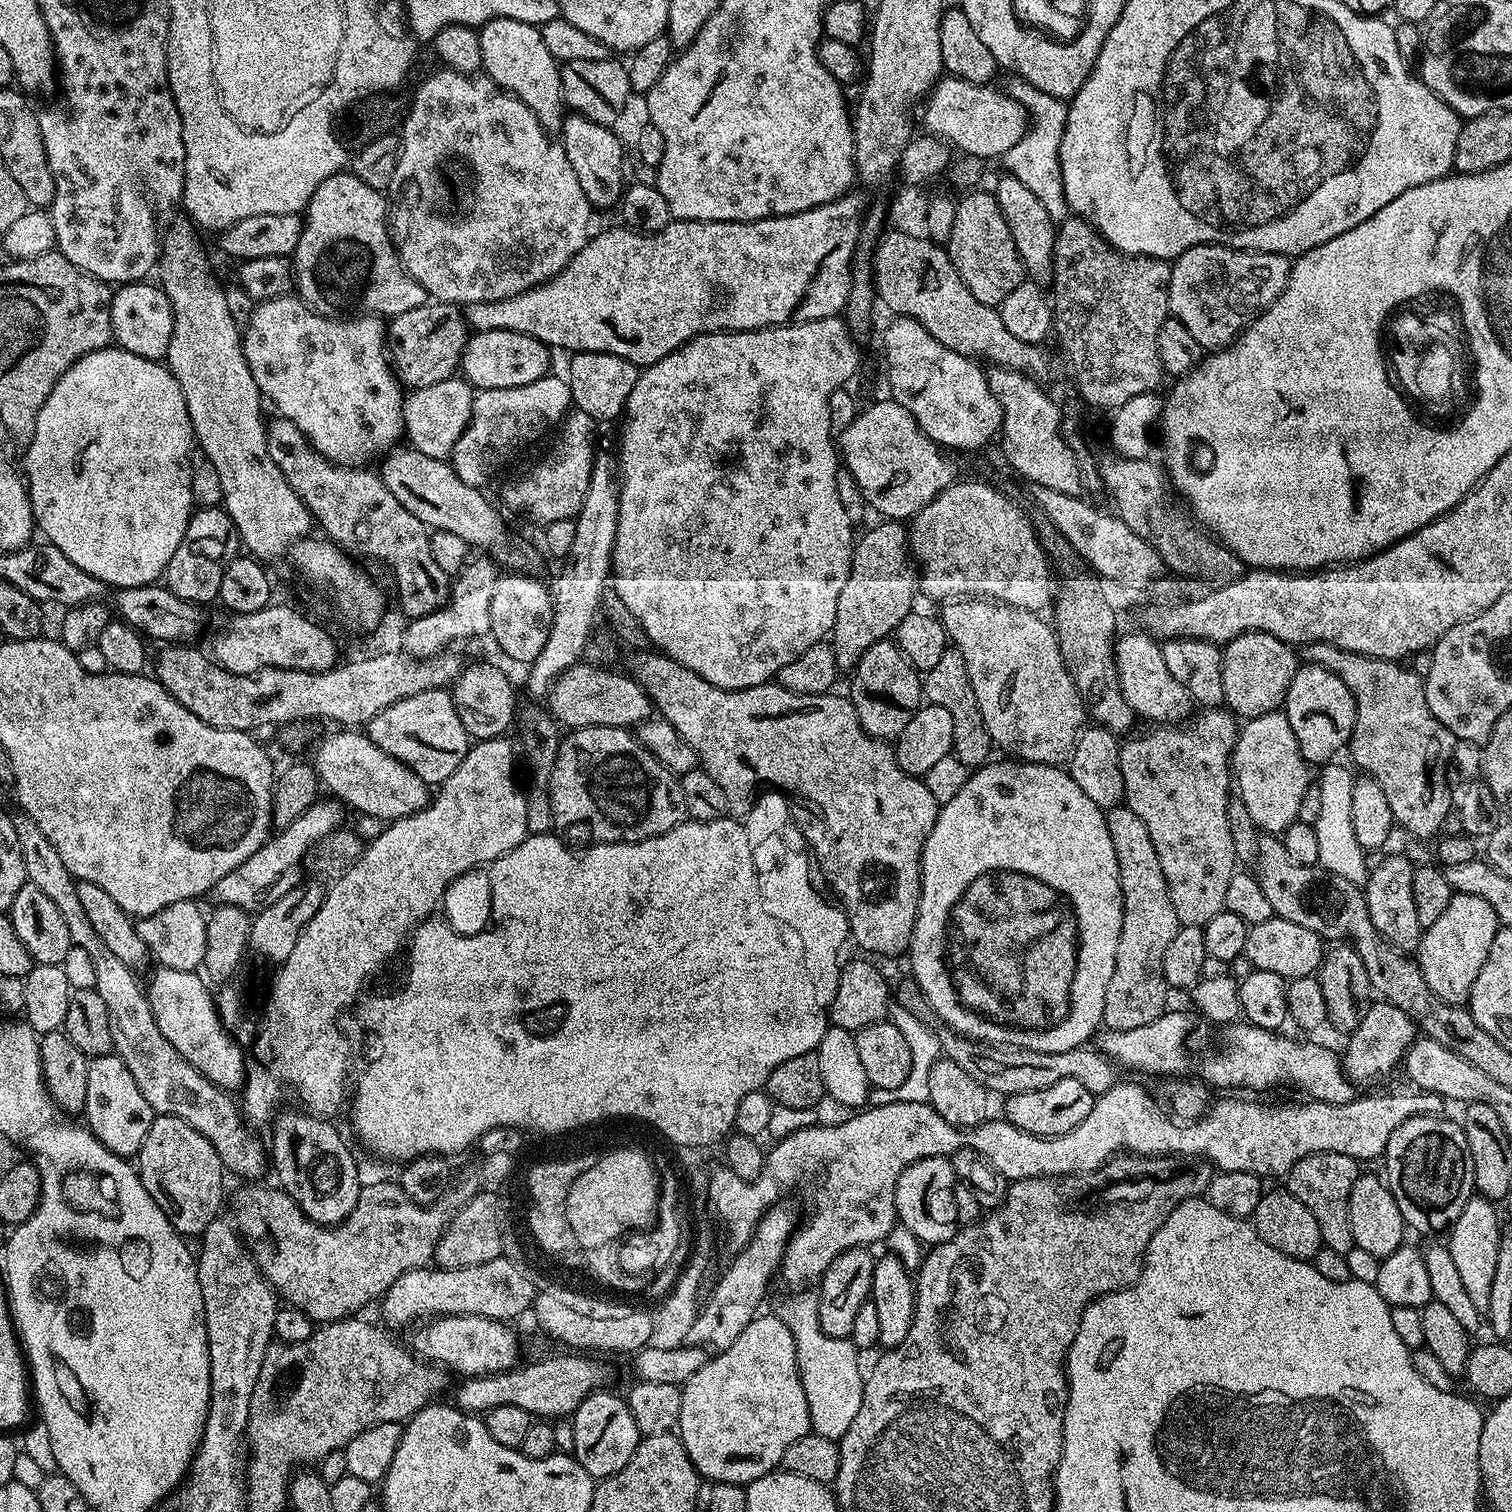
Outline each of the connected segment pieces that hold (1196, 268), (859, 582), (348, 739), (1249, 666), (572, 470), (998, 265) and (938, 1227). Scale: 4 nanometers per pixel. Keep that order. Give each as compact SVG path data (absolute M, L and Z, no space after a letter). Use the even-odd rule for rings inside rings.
M1199 244L1177 256L1170 267L1169 313L1180 320L1186 330L1190 330L1194 342L1198 342L1201 349L1219 350L1227 348L1249 322L1284 293L1284 287L1288 285L1290 260L1273 252L1252 252L1249 248L1231 248L1229 244Z
M880 523L853 543L850 574L842 585L842 594L838 594L838 614L834 614L830 643L840 670L855 668L874 642L889 639L902 618L913 611L912 603L918 597L918 568L910 555L905 525Z
M336 730L320 745L317 743L314 767L319 783L329 788L341 804L360 816L373 816L382 822L401 820L422 810L430 799L430 785L398 758L386 754L368 735L360 730Z
M1247 632L1234 638L1223 645L1220 658L1222 690L1227 711L1245 721L1281 711L1297 667L1298 656L1293 645L1284 644L1270 634Z
M579 410L569 411L562 423L559 425L560 433L556 436L556 441L552 444L552 449L529 470L525 476L517 478L513 484L508 484L504 488L504 500L516 512L525 512L532 520L537 520L540 526L559 520L573 519L580 513L582 502L586 498L586 490L590 486L590 474L592 473L592 463L596 460L598 445L596 445L597 421L590 418L590 414Z
M980 190L959 197L946 247L950 262L954 262L954 270L958 270L962 282L966 282L966 290L970 290L978 302L999 306L1006 294L1026 279L1025 268L995 196L988 190L976 191Z
M946 1156L922 1158L902 1170L896 1187L896 1219L924 1246L935 1246L956 1236L958 1217L954 1190L957 1183L952 1161Z

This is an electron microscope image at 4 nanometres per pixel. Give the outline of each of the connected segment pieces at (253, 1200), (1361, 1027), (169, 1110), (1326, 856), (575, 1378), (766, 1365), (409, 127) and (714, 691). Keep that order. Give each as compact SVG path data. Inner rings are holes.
M380 1180L377 1184L365 1183L360 1190L360 1197L356 1203L356 1208L347 1216L341 1224L327 1225L314 1222L307 1216L302 1209L294 1202L294 1198L290 1198L284 1193L283 1188L279 1186L271 1186L272 1188L263 1188L260 1182L252 1182L249 1188L240 1188L236 1192L236 1197L231 1197L230 1208L236 1211L234 1215L234 1223L244 1241L244 1247L248 1249L248 1253L252 1256L252 1260L260 1268L260 1273L263 1274L265 1280L272 1285L276 1291L277 1297L285 1305L302 1310L302 1314L306 1314L314 1322L319 1322L321 1325L332 1323L333 1320L342 1320L351 1317L359 1310L363 1304L368 1304L371 1300L379 1301L384 1293L388 1291L390 1285L398 1282L398 1278L402 1278L402 1274L406 1274L415 1268L427 1268L433 1263L436 1255L436 1247L438 1246L438 1238L442 1238L444 1227L451 1222L454 1212L450 1207L449 1209L444 1202L432 1204L428 1207L416 1205L403 1193L399 1183L392 1182L387 1184L386 1181Z
M1387 1002L1369 1003L1362 1022L1347 1037L1348 1045L1342 1051L1344 1073L1353 1082L1361 1080L1364 1084L1376 1084L1383 1076L1397 1071L1398 1065L1417 1039L1416 1021L1411 1020L1398 1006ZM1380 1003L1380 1004L1376 1004Z
M16 810L14 814L11 813L10 819L14 826L14 834L18 838L22 862L26 866L27 883L38 886L38 890L42 890L42 894L46 894L50 898L50 902L54 902L54 906L58 906L58 914L62 914L62 922L66 922L66 926L70 930L73 945L86 950L86 954L90 954L90 958L94 962L94 988L98 998L102 998L102 1002L106 1002L106 1014L110 1014L110 1034L115 1055L120 1056L122 1062L126 1062L126 1070L130 1070L134 1082L138 1082L138 1090L142 1090L146 1102L150 1102L153 1113L161 1116L177 1116L182 1118L182 1122L194 1126L194 1130L198 1130L198 1134L202 1134L202 1138L206 1138L210 1142L210 1146L214 1146L214 1150L218 1150L218 1158L222 1158L225 1169L231 1175L233 1172L236 1176L260 1178L264 1168L266 1172L266 1144L265 1141L263 1144L251 1132L253 1129L246 1123L241 1105L237 1101L235 1104L228 1097L231 1095L225 1089L211 1084L203 1074L194 1070L194 1066L190 1066L190 1062L186 1062L186 1058L182 1058L182 1054L178 1054L178 1050L174 1050L174 1046L170 1046L170 1042L166 1042L162 1030L158 1030L158 1022L154 1022L154 1014L150 1010L145 985L141 981L140 984L136 981L137 973L128 968L126 962L121 962L106 947L106 942L102 942L102 937L94 931L94 925L87 920L76 893L76 877L70 874L70 870L66 870L66 862L62 862L58 850L54 850L54 846L50 846L50 838L46 838L46 834L42 834L42 830L38 830L38 822L34 822L34 818L30 818L22 810Z
M1329 762L1319 769L1318 787L1322 794L1322 810L1318 813L1318 822L1315 825L1318 834L1319 867L1325 873L1341 876L1346 878L1346 882L1363 886L1368 883L1370 864L1364 861L1366 849L1358 846L1358 838L1354 838L1354 821L1350 815L1356 776L1347 763L1346 765L1336 763Z
M584 1354L568 1355L572 1356L552 1356L549 1360L536 1360L525 1368L517 1366L509 1372L461 1379L460 1389L454 1399L455 1407L463 1412L483 1414L494 1410L494 1406L519 1406L533 1418L571 1417L590 1393L607 1389L611 1385L608 1383L612 1380L612 1368L596 1360L587 1360Z
M757 1315L756 1319L750 1322L750 1326L746 1326L746 1330L742 1330L742 1334L738 1334L734 1346L730 1346L725 1352L715 1353L704 1363L702 1370L698 1370L698 1374L694 1374L694 1378L690 1378L682 1386L682 1414L678 1425L678 1435L686 1446L686 1454L690 1454L690 1462L694 1462L697 1472L700 1473L705 1481L718 1484L750 1485L758 1478L765 1476L766 1473L777 1471L784 1463L786 1449L793 1442L798 1442L798 1438L807 1436L812 1432L810 1406L806 1406L806 1390L802 1390L802 1378L800 1377L798 1362L796 1361L794 1338L790 1334L790 1330L786 1330L786 1326L780 1321L779 1315L764 1315Z
M439 70L433 76L428 76L420 84L420 89L416 92L416 97L410 100L406 108L406 115L404 123L398 129L398 139L400 142L400 150L396 158L396 165L394 166L394 174L392 179L388 181L386 189L387 195L390 197L390 231L392 233L392 242L398 246L400 253L400 260L404 264L404 268L409 272L414 279L417 280L421 286L428 291L429 297L433 301L441 304L455 304L457 306L467 306L470 304L477 304L478 302L494 302L495 300L505 300L514 294L522 294L526 289L532 288L536 284L544 284L547 280L552 279L559 272L566 267L570 262L570 258L574 258L574 254L578 254L578 250L582 250L582 246L586 246L586 242L590 238L590 231L588 227L592 224L592 215L594 209L591 202L586 198L585 192L582 190L581 184L578 183L578 178L574 174L574 170L570 167L570 162L566 158L566 150L563 143L559 139L553 138L551 140L549 129L542 127L538 122L538 118L534 118L534 114L526 105L516 96L512 96L505 88L498 87L487 74L469 74L466 72L454 72L451 70Z
M636 650L631 653L631 656L632 669L630 669L630 675L632 679L637 680L642 686L644 693L652 699L653 709L666 722L670 722L670 726L674 726L674 730L678 730L678 734L682 734L682 738L686 738L686 742L690 742L690 746L694 746L699 767L708 772L710 778L714 778L714 782L718 782L718 786L722 786L722 791L726 793L729 813L740 814L745 811L744 795L747 794L748 788L756 788L759 784L768 784L764 786L783 793L788 799L788 809L792 811L792 819L800 827L800 832L804 835L804 841L808 844L811 855L814 857L815 867L818 869L818 872L818 867L820 867L820 872L824 875L825 882L832 887L833 894L831 893L831 895L835 897L839 907L843 908L845 914L848 915L848 931L854 944L856 940L857 946L865 948L868 952L873 952L873 954L868 953L873 957L903 957L908 951L908 945L912 943L912 931L914 930L914 922L918 914L920 859L924 849L924 839L928 837L928 831L934 826L938 805L934 794L930 794L930 790L926 790L921 777L911 776L901 770L896 761L895 751L885 741L875 740L874 737L867 736L864 733L862 726L858 722L858 714L854 710L851 699L847 695L836 696L837 694L825 694L822 696L794 694L790 690L781 688L775 682L759 684L753 688L743 688L737 692L728 692L724 688L719 688L702 678L698 678L698 674L694 674L694 670L674 662L674 658L665 656L659 650Z

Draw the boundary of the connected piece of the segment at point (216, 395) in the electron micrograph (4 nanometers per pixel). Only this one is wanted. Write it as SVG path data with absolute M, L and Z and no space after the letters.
M183 219L174 221L168 232L166 228L163 233L158 261L158 284L164 289L166 298L170 298L174 314L174 330L170 338L166 366L174 374L184 395L195 443L199 451L200 448L204 451L201 453L212 463L214 470L218 470L218 482L222 482L224 495L224 511L240 531L243 547L255 559L269 562L268 560L278 559L283 552L285 555L297 540L305 539L311 533L308 531L314 528L314 517L300 495L290 486L290 482L286 482L282 470L274 466L274 458L270 458L266 416L260 413L262 393L258 382L254 382L254 374L250 374L250 366L244 357L241 329L230 318L224 289L212 273L212 264L208 261L208 252L204 249L203 242L200 241L201 233L197 225L191 219Z

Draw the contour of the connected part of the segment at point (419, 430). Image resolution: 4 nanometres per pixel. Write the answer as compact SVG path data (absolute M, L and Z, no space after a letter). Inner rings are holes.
M453 378L434 386L415 389L404 402L404 432L407 443L430 458L448 460L471 420L474 389L467 380Z

